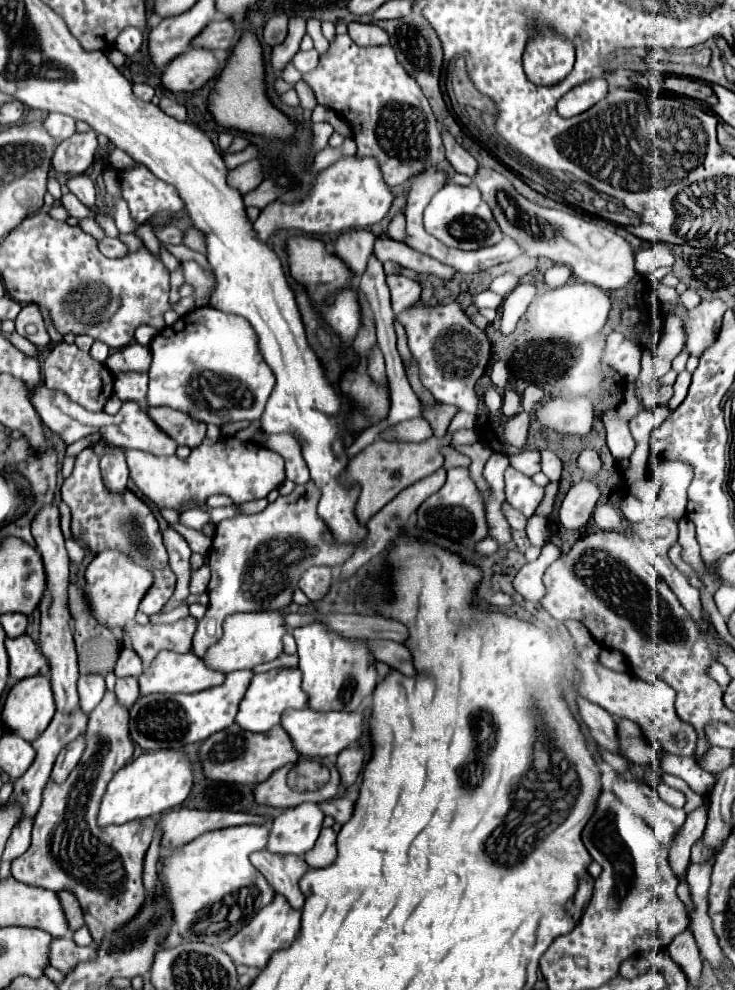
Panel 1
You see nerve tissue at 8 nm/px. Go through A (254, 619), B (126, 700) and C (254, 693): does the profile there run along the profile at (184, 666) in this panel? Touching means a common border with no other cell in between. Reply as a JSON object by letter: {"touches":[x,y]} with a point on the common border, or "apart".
{"A":{"touches":[213,666]},"B":{"touches":[138,686]},"C":"apart"}

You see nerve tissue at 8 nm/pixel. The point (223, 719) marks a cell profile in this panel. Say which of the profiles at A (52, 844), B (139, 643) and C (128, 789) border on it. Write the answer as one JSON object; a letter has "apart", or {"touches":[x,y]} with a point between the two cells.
{"A":{"touches":[129,730]},"B":"apart","C":{"touches":[157,749]}}

